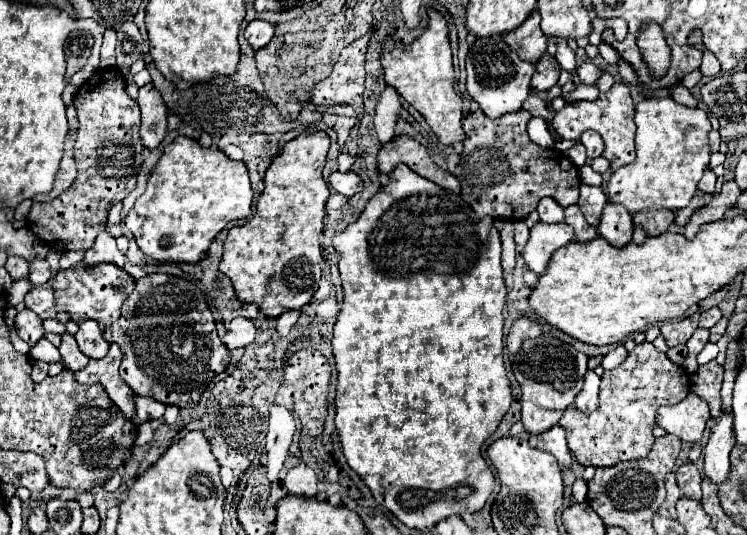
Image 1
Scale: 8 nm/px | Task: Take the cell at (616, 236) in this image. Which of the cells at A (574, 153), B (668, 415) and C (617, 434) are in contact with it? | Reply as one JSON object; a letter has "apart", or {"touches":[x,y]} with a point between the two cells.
{"A":"apart","B":"apart","C":"apart"}

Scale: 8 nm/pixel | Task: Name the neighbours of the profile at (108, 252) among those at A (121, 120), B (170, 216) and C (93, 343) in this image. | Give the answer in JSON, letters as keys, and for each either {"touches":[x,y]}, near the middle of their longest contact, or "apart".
{"A":{"touches":[95,240]},"B":"apart","C":"apart"}

